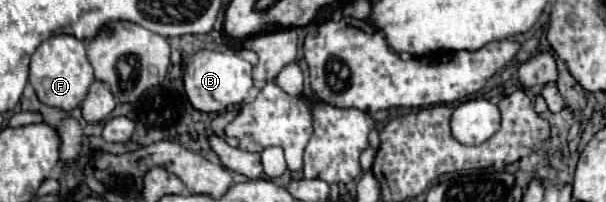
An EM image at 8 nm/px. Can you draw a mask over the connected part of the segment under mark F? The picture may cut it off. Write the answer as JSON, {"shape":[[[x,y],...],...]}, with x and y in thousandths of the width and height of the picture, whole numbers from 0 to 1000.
{"shape":[[[89,173],[76,193],[50,292],[50,421],[63,490],[79,530],[96,530],[109,559],[132,530],[155,401],[152,322],[142,282],[142,213],[119,173]]]}

